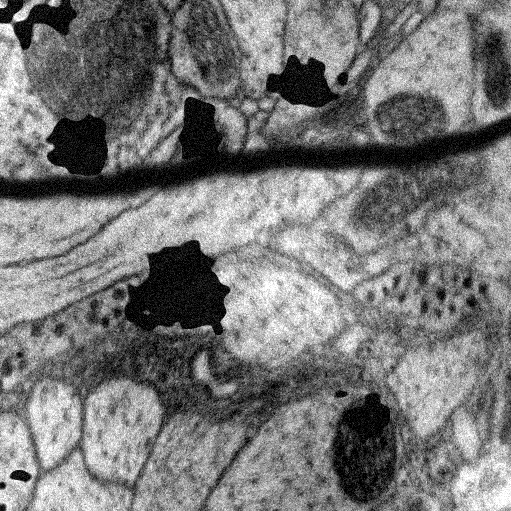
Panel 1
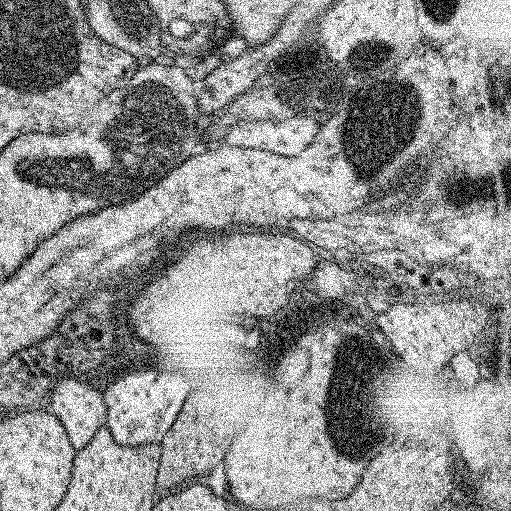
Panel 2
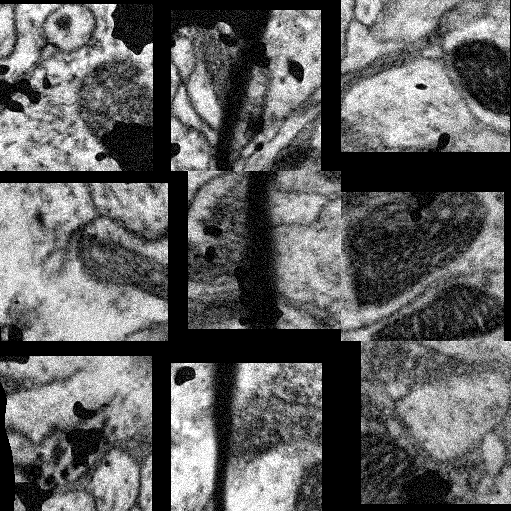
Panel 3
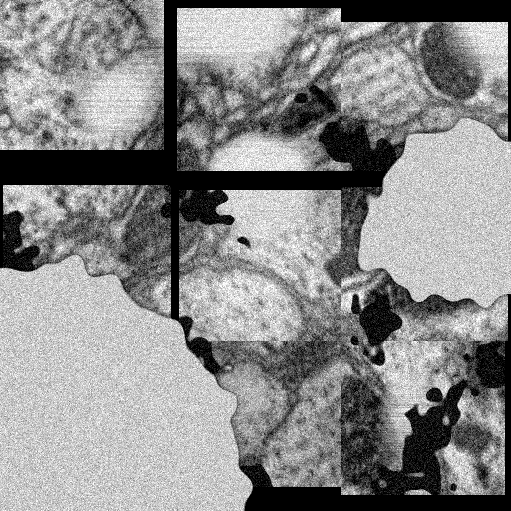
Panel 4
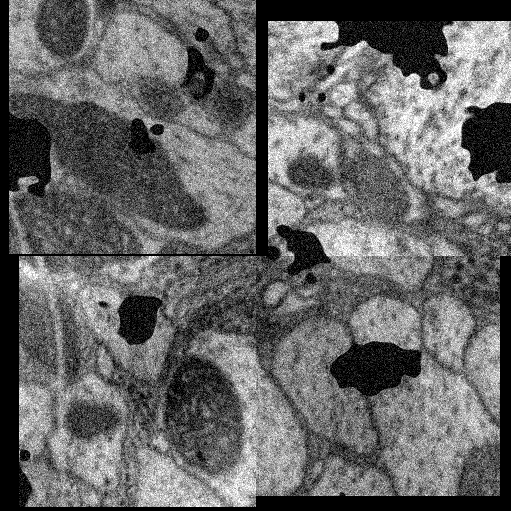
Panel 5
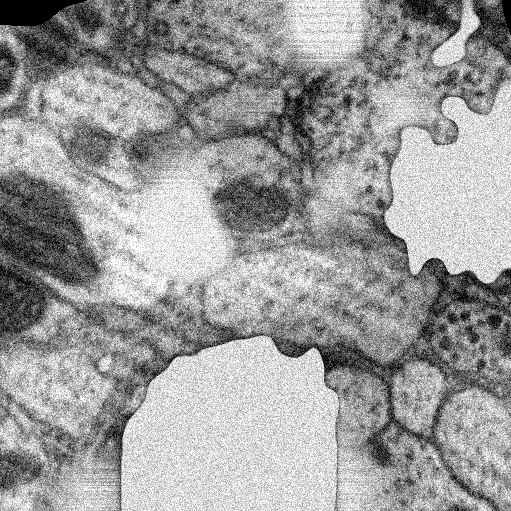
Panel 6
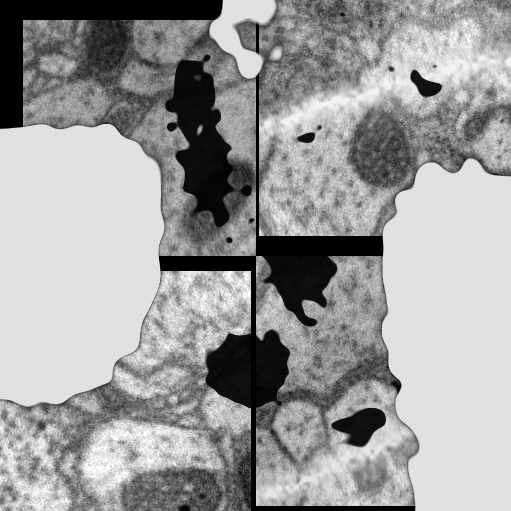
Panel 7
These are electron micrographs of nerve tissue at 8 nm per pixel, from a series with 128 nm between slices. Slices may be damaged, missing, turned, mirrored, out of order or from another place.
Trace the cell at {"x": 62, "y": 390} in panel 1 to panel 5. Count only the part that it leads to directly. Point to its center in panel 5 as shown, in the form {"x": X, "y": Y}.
{"x": 446, "y": 321}

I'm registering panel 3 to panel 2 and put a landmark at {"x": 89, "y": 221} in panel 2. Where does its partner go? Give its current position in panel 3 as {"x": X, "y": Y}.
{"x": 202, "y": 297}

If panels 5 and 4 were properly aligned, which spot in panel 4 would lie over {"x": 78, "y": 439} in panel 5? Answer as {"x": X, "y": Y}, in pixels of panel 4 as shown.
{"x": 482, "y": 439}

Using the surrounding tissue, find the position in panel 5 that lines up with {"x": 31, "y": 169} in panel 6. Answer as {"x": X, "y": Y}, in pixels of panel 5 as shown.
{"x": 100, "y": 109}

